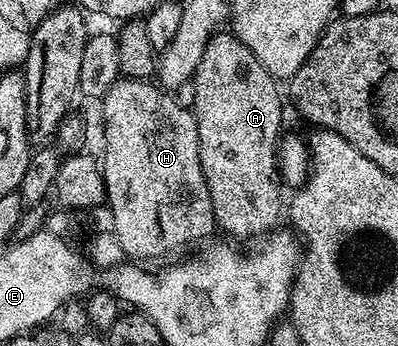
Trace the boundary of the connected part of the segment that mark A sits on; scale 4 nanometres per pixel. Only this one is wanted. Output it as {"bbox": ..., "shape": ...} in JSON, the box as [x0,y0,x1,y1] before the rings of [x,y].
{"bbox":[190,33,284,240],"shape":[[[213,33],[209,38],[202,52],[202,60],[198,60],[198,68],[190,79],[190,109],[198,124],[198,156],[202,172],[206,176],[206,188],[210,192],[217,227],[221,231],[224,229],[229,234],[225,235],[232,240],[252,238],[255,234],[264,236],[282,218],[282,182],[278,177],[277,150],[282,137],[280,121],[284,118],[284,110],[280,107],[280,90],[276,87],[279,85],[277,79],[266,72],[266,68],[262,68],[260,61],[248,53],[248,49],[236,39],[235,34],[220,33]]]}

